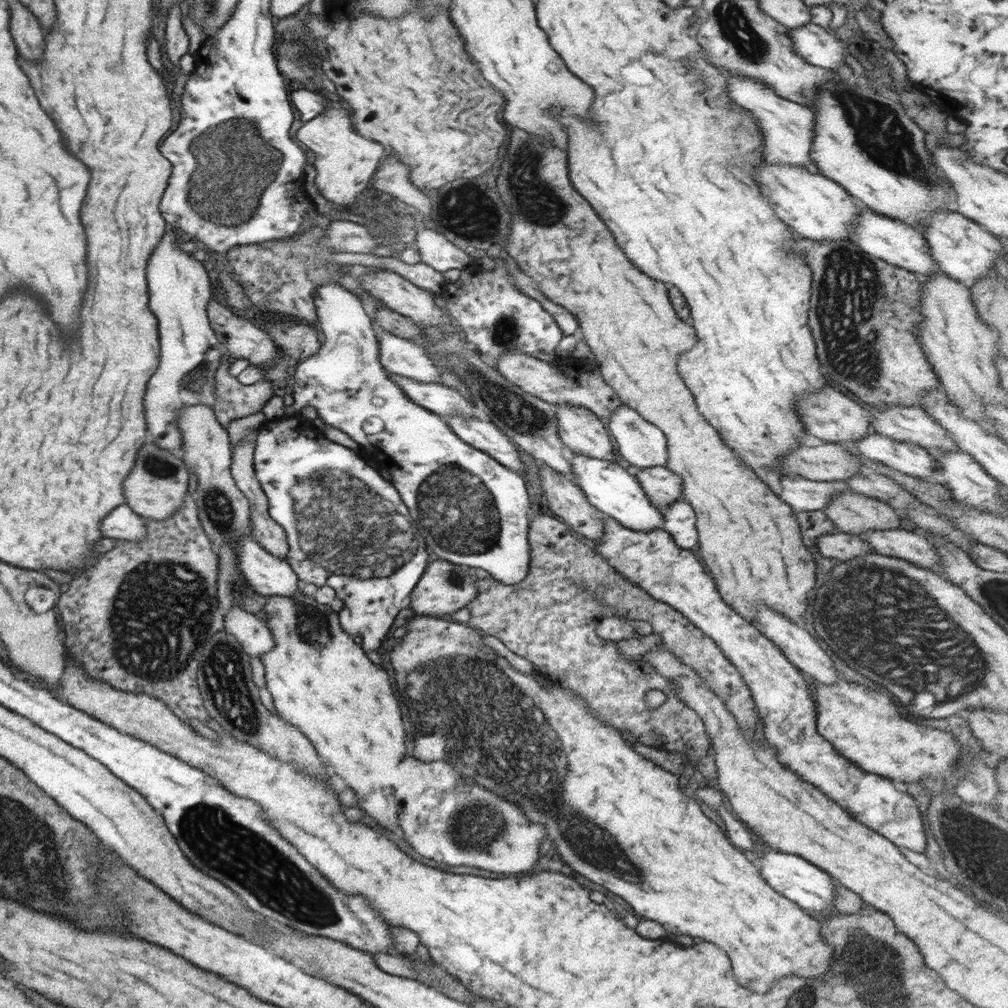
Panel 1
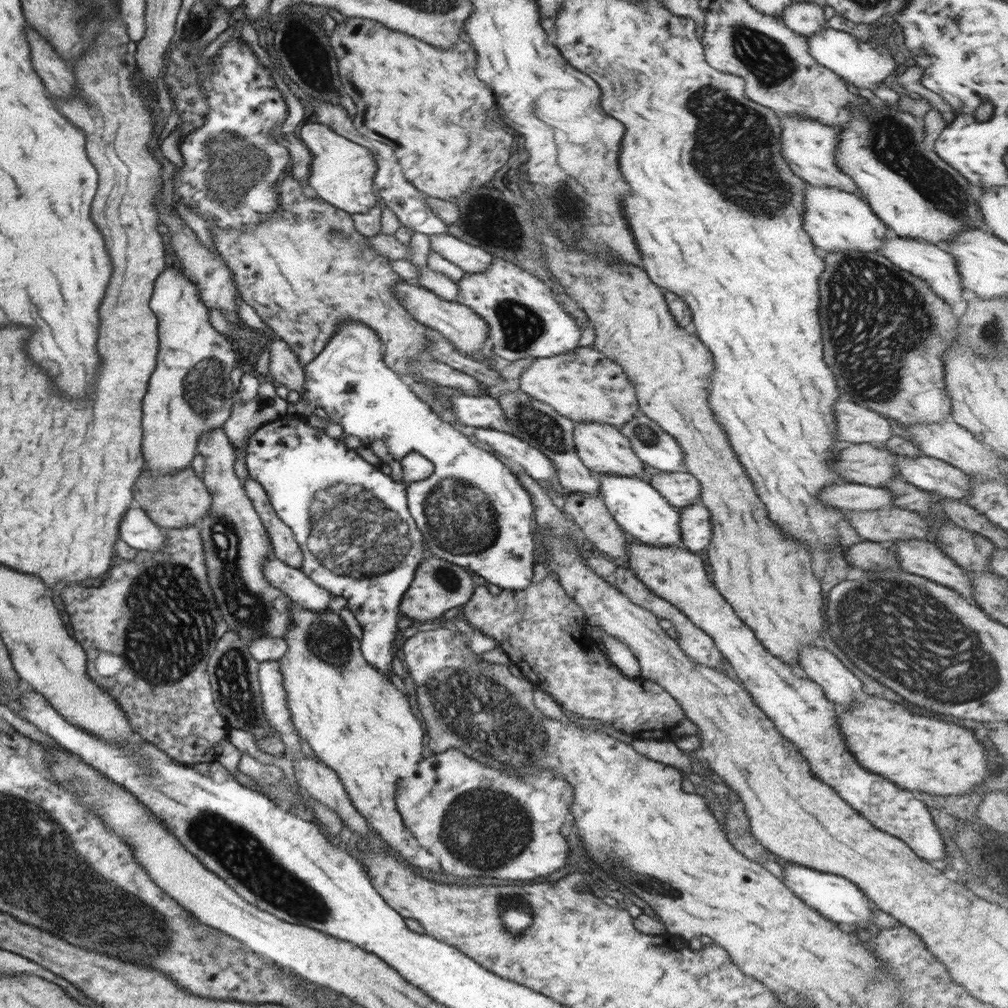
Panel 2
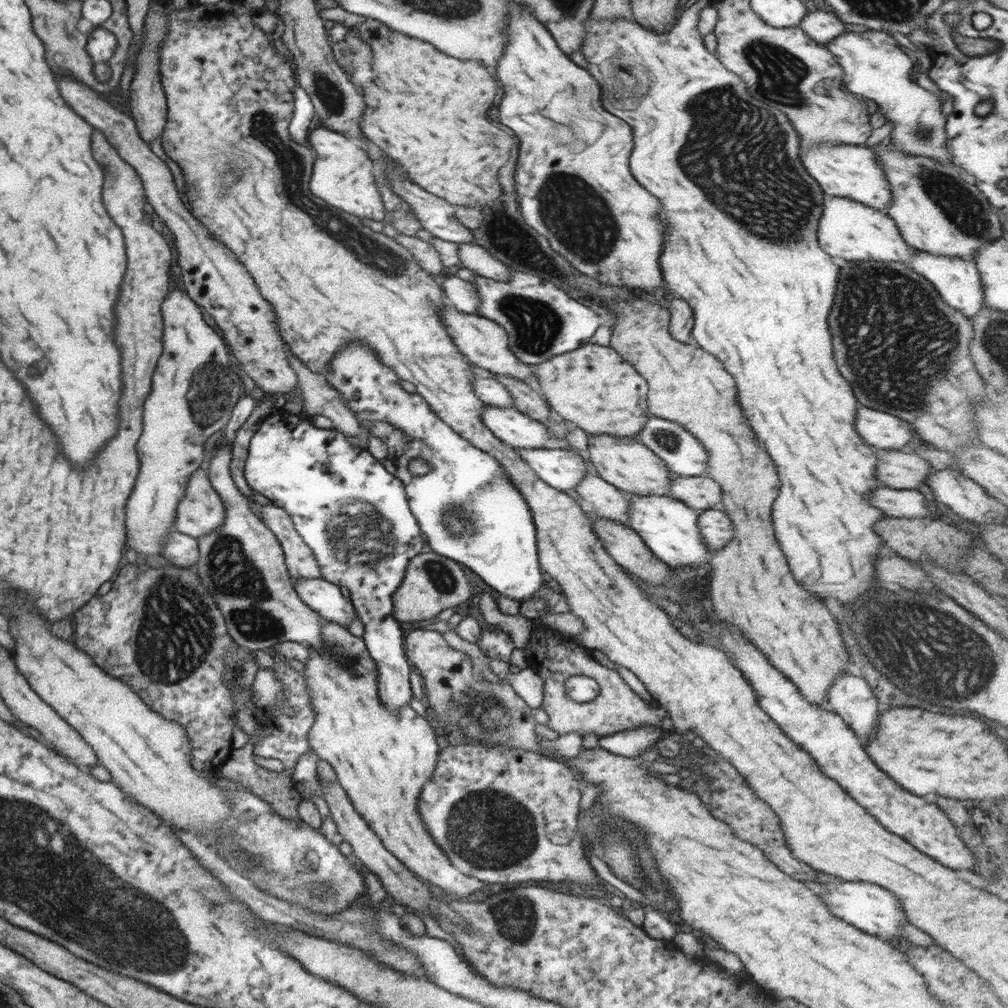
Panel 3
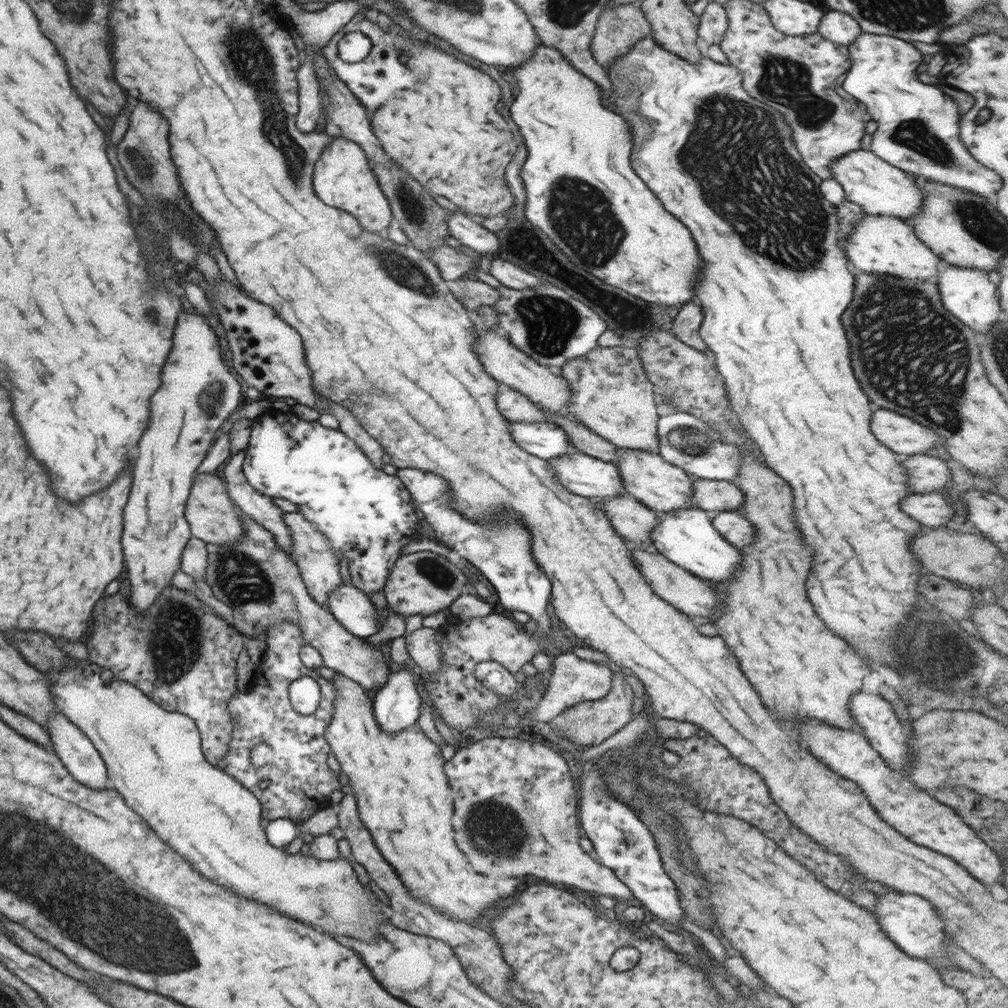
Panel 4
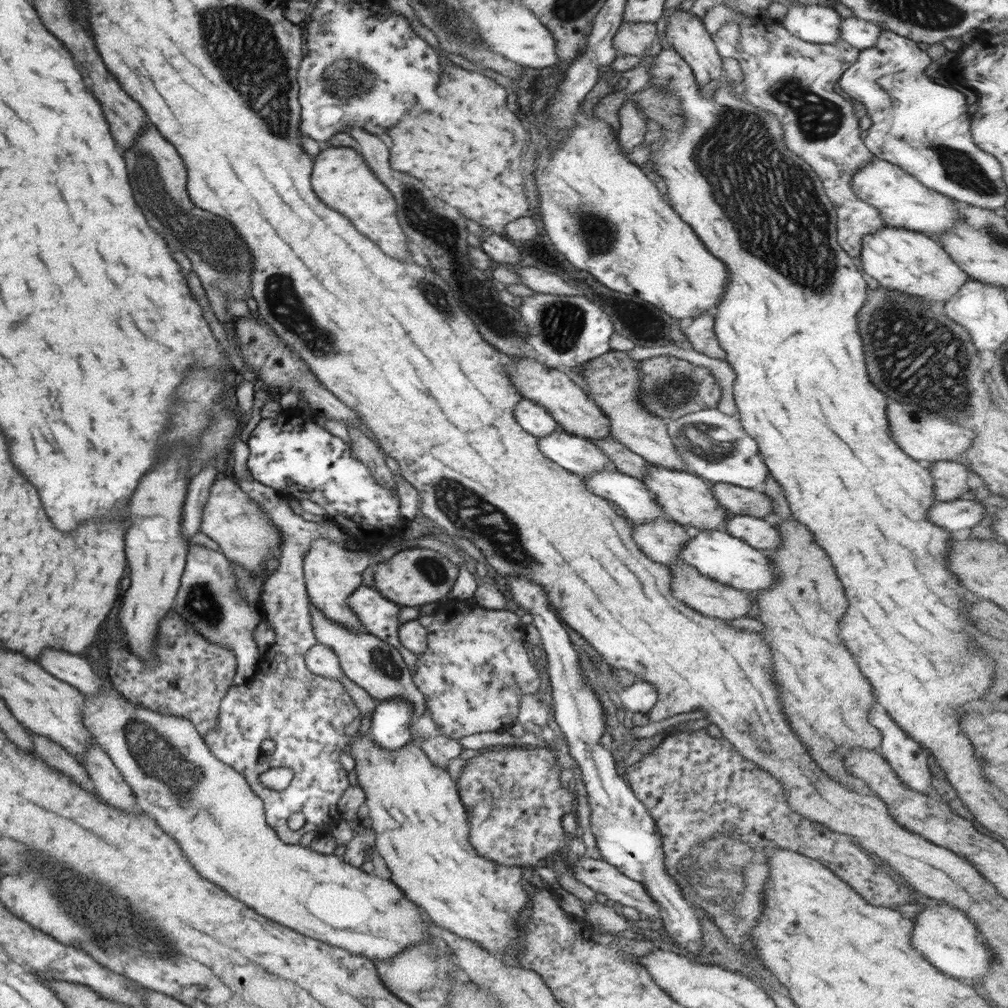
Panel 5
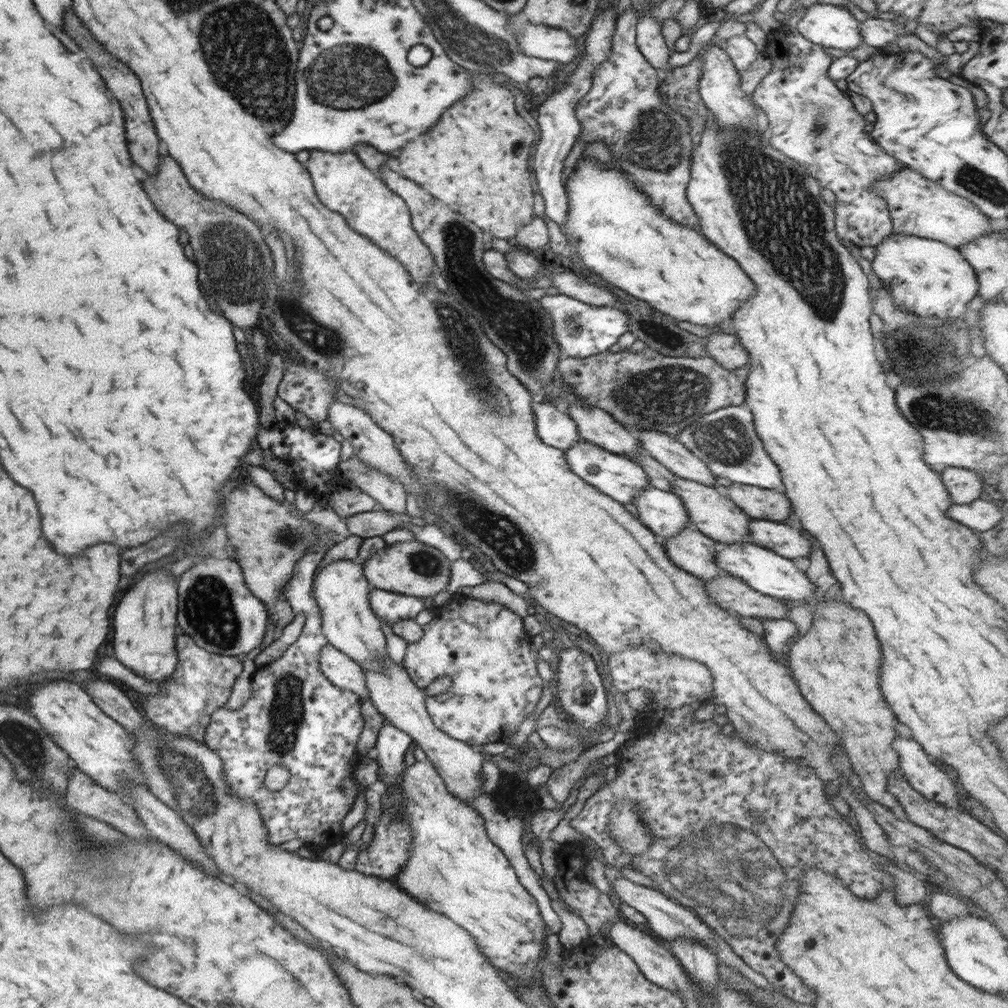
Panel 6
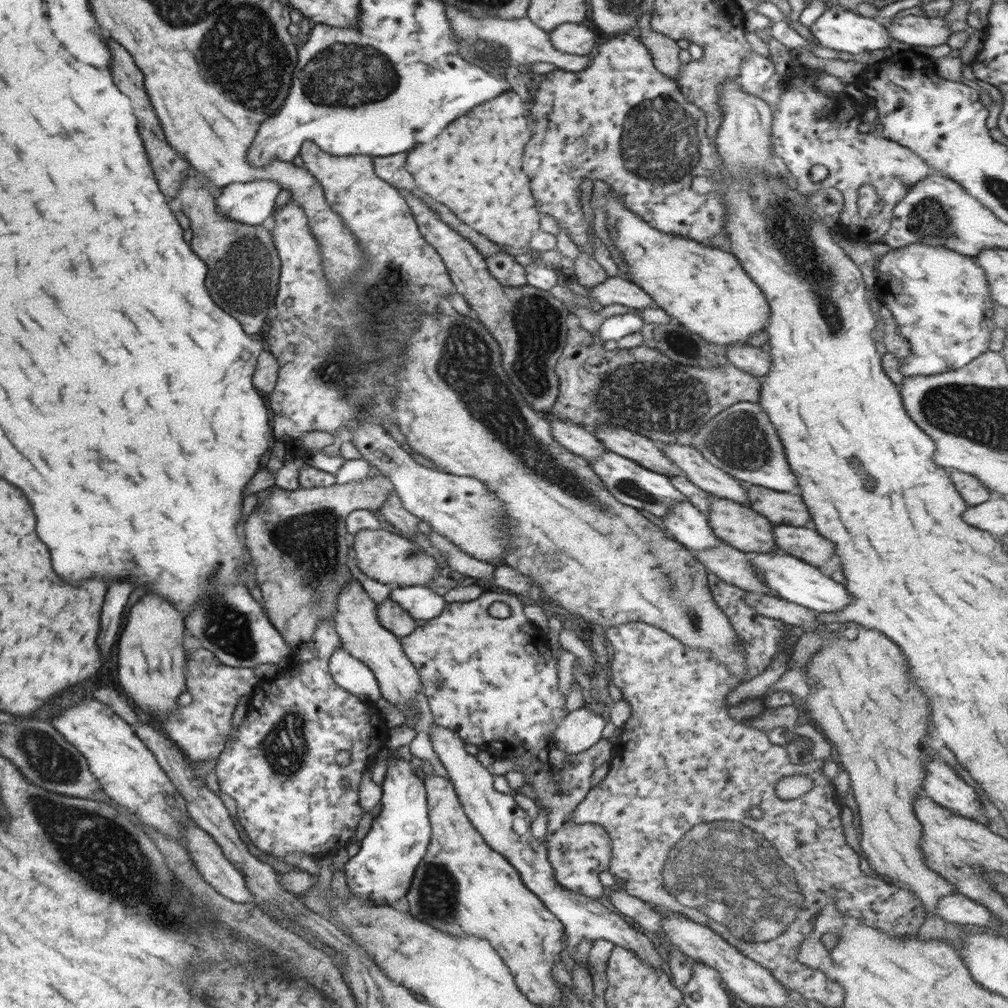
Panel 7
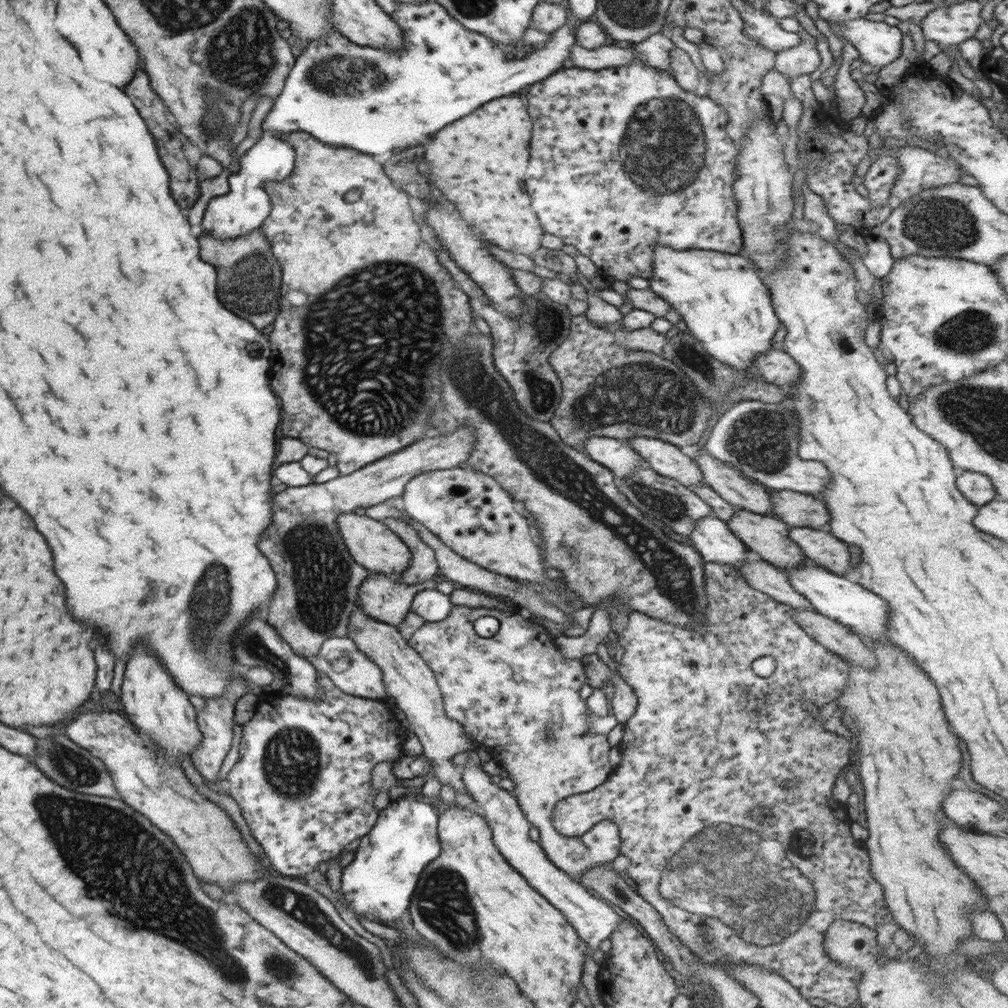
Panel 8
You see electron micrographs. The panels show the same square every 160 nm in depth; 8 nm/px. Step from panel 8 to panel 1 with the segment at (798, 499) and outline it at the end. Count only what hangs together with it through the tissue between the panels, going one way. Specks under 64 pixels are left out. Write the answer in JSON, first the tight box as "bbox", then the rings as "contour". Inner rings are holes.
{"bbox":[635,466,683,510],"contour":[[[653,466],[642,468],[635,477],[641,484],[652,506],[666,510],[674,501],[680,500],[683,493],[682,479],[670,472],[667,467]]]}

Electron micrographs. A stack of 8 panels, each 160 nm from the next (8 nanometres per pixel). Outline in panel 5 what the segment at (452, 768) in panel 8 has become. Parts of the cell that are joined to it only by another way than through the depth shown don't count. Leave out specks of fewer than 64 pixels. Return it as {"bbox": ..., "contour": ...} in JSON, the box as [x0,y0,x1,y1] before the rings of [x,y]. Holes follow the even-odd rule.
{"bbox":[304,537,413,633],"contour":[[[318,537],[311,540],[308,556],[304,558],[304,579],[310,602],[314,608],[324,614],[324,618],[333,620],[341,624],[344,628],[356,631],[357,633],[369,633],[363,624],[359,622],[358,617],[352,613],[348,607],[347,600],[349,596],[362,585],[362,574],[376,559],[376,563],[382,563],[392,558],[394,554],[404,551],[413,550],[412,545],[408,543],[398,543],[395,545],[384,544],[381,550],[376,554],[370,554],[366,550],[349,551],[343,544]]]}

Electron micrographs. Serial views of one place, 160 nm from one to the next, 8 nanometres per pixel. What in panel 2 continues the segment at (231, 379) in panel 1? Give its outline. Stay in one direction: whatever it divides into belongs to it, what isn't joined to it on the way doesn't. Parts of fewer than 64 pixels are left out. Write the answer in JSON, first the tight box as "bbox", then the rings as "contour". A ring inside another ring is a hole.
{"bbox":[221,372,289,455],"contour":[[[264,372],[264,380],[260,380],[260,386],[254,398],[245,401],[236,394],[229,419],[221,426],[229,438],[229,441],[233,444],[236,455],[238,454],[238,448],[244,444],[244,440],[247,439],[248,444],[248,438],[250,438],[262,424],[269,423],[270,420],[276,420],[278,416],[286,414],[289,402],[278,397],[275,387],[276,384],[274,380],[268,380],[268,376],[266,376],[266,372]]]}

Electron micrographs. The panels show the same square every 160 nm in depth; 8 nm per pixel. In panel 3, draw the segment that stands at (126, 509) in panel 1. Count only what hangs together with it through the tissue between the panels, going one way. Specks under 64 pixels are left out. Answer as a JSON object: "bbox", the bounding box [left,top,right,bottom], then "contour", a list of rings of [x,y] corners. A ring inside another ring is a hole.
{"bbox":[162,531,200,568],"contour":[[[172,531],[165,538],[162,549],[169,563],[178,568],[195,568],[200,558],[197,539],[178,531]]]}

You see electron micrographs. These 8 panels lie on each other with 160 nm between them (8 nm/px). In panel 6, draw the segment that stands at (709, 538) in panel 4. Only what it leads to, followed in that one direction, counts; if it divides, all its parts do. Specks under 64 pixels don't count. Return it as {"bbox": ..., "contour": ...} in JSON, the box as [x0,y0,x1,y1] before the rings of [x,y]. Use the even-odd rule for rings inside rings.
{"bbox":[716,542,821,602],"contour":[[[752,542],[724,544],[718,543],[720,550],[716,552],[716,567],[726,571],[729,575],[741,579],[753,590],[780,599],[785,602],[806,602],[808,599],[821,598],[817,593],[818,587],[808,581],[806,572],[798,570],[791,559],[779,556],[766,548]]]}

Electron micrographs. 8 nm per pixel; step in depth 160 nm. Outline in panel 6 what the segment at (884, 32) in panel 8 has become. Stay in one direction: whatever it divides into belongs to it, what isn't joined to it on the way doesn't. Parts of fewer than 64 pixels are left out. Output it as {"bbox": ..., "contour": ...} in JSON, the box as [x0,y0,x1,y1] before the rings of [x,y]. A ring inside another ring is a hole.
{"bbox":[796,2,864,51],"contour":[[[813,2],[796,28],[810,42],[826,48],[854,51],[864,43],[859,21],[840,5]]]}

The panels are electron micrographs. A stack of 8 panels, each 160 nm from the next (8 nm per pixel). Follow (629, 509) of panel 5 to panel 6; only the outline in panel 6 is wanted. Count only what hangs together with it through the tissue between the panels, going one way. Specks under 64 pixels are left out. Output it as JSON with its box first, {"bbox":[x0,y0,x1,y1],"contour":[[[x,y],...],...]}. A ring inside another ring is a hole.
{"bbox":[629,487,692,539],"contour":[[[654,487],[645,488],[629,506],[636,508],[638,520],[659,538],[667,539],[677,535],[682,529],[692,527],[692,524],[689,524],[686,507],[672,491],[668,492]]]}

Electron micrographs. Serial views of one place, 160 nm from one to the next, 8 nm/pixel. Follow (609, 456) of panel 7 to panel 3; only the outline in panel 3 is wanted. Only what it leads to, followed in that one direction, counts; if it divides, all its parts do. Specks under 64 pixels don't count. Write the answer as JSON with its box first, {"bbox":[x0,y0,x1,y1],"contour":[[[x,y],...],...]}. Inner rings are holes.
{"bbox":[481,405,551,449],"contour":[[[484,405],[481,419],[496,438],[514,449],[544,448],[544,443],[551,438],[544,423],[515,407]]]}

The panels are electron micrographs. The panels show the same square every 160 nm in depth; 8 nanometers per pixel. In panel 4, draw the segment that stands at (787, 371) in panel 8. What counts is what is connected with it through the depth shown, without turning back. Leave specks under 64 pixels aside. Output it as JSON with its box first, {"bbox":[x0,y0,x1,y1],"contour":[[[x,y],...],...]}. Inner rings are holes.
{"bbox":[670,301,708,352],"contour":[[[690,301],[678,309],[670,331],[684,344],[699,352],[706,352],[708,348],[699,333],[704,318],[702,307],[697,302]]]}

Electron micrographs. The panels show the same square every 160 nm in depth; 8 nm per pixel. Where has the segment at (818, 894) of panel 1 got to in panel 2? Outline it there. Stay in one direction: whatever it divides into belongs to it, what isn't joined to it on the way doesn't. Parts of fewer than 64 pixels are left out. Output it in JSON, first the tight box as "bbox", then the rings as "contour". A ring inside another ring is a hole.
{"bbox":[781,863,873,924],"contour":[[[796,863],[782,864],[784,878],[781,881],[800,899],[804,904],[817,910],[824,918],[837,924],[870,924],[873,923],[872,911],[870,911],[869,898],[853,882],[843,876],[832,873],[820,872]]]}

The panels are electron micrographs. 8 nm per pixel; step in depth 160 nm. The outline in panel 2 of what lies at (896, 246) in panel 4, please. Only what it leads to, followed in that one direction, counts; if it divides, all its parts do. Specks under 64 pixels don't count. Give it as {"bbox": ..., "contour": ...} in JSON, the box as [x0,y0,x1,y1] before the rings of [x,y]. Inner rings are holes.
{"bbox":[803,183,890,253],"contour":[[[807,183],[804,197],[803,229],[811,236],[819,252],[855,250],[879,253],[890,229],[874,215],[866,200],[851,192],[834,187],[814,186]]]}

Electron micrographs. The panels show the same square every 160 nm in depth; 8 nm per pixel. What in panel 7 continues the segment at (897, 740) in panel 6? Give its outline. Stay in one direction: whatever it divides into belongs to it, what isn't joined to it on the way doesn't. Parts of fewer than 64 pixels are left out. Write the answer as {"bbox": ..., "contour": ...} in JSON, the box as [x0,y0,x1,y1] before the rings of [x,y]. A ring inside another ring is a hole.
{"bbox":[923,760,988,824],"contour":[[[936,760],[925,762],[926,776],[923,780],[923,794],[935,803],[950,809],[954,814],[982,824],[988,822],[988,816],[980,811],[980,798],[964,779],[957,775],[947,764],[940,764]]]}

